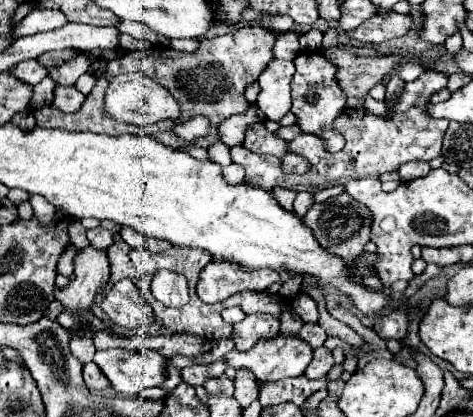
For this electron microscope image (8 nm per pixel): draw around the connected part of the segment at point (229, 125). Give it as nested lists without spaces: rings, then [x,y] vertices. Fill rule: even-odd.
[[[250,108],[248,114],[240,114],[240,116],[234,116],[234,118],[228,118],[226,122],[222,122],[218,126],[218,136],[226,146],[230,146],[230,148],[238,146],[238,144],[242,144],[246,126],[254,124],[258,120],[260,120],[258,118],[258,108]]]

